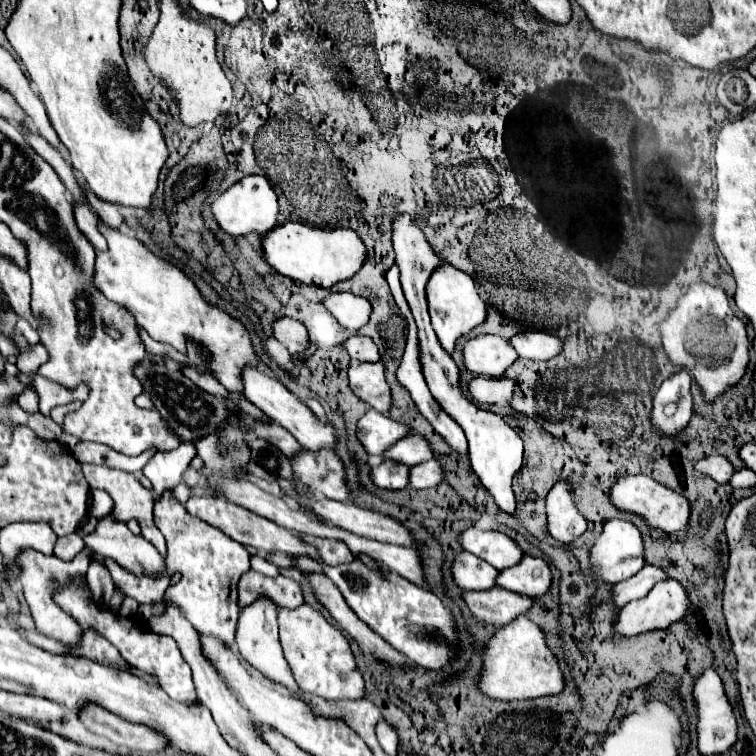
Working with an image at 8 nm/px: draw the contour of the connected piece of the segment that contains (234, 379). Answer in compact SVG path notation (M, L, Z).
M100 222L100 232L108 242L108 250L96 250L94 264L94 284L100 292L114 304L124 306L154 340L166 342L174 346L178 352L186 352L186 338L206 346L212 352L212 360L208 364L210 372L230 390L242 392L242 368L246 364L256 364L258 358L254 354L252 342L244 326L230 318L216 306L204 302L202 294L194 286L194 282L172 262L166 262L152 254L140 240L120 234L114 228L108 228Z

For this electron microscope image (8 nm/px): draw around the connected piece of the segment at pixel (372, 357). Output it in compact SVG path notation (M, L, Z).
M352 336L346 342L342 342L342 346L346 348L350 360L354 360L354 362L378 362L380 360L378 348L370 338Z

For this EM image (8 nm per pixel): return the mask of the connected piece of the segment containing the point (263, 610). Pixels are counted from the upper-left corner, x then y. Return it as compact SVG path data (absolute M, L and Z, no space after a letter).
M256 600L254 604L246 606L240 612L240 620L238 620L238 632L236 632L236 644L240 650L240 656L252 664L256 670L260 670L264 676L268 676L270 680L286 686L292 692L298 692L298 686L294 682L294 676L290 672L290 666L282 654L282 646L278 640L278 620L276 620L276 606L268 600Z

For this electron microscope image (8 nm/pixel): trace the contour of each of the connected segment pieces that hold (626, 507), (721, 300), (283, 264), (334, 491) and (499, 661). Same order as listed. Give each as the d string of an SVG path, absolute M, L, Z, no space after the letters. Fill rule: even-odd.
M636 474L636 476L622 476L612 488L610 488L610 504L620 512L632 512L640 518L644 518L646 526L652 530L662 530L666 534L682 530L688 526L690 516L690 502L684 496L678 496L674 490L658 484L650 476Z
M706 282L690 284L686 294L660 324L662 346L670 362L692 374L704 402L714 404L724 392L736 386L748 368L750 344L744 322L730 310L726 292Z
M286 222L262 234L260 246L264 260L272 270L296 282L316 284L322 288L330 288L336 282L348 280L362 268L366 260L364 242L354 230L348 228L308 228L308 224Z
M302 448L290 460L296 480L300 480L304 486L332 500L350 500L344 464L336 458L332 448L322 448L320 452L308 452Z
M524 616L498 628L482 648L482 670L476 676L480 694L492 700L530 700L548 694L558 694L564 686L562 670L550 648L546 646L544 632Z

